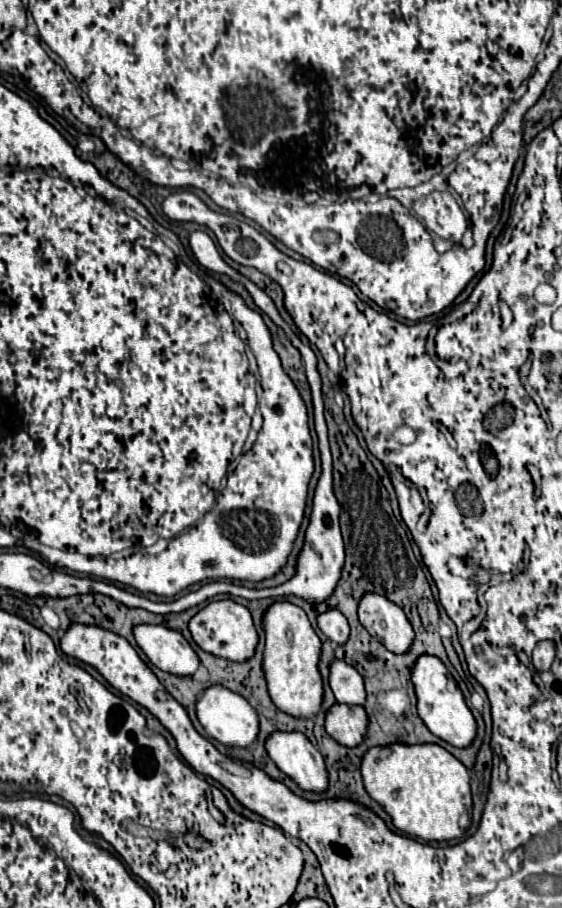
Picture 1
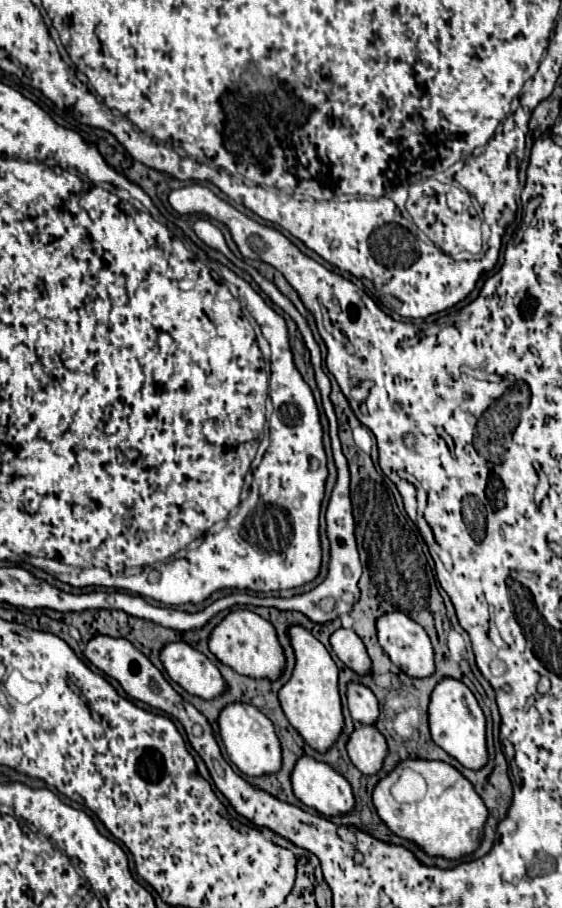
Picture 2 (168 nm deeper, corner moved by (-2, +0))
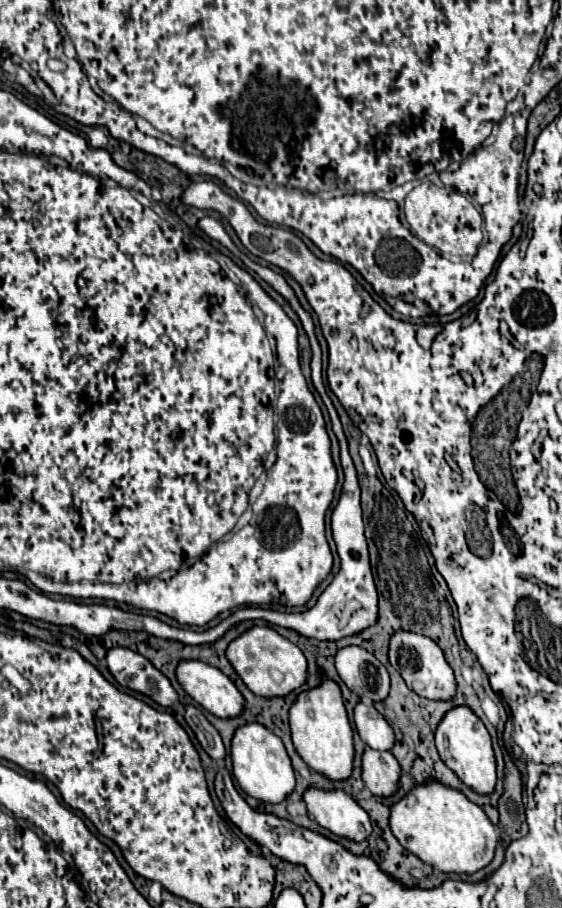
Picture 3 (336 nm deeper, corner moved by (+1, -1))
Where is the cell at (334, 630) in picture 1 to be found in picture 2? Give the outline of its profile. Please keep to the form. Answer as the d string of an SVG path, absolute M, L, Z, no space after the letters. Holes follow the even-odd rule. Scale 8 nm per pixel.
M339 627L335 633L331 633L331 647L335 655L345 663L345 667L357 671L359 675L371 671L371 661L367 659L367 651L363 647L363 641L353 629Z

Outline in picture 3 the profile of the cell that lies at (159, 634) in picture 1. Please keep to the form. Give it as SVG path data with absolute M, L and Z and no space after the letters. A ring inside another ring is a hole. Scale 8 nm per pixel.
M184 660L176 668L176 678L188 696L218 718L238 718L246 708L240 690L218 668L208 668L198 660Z

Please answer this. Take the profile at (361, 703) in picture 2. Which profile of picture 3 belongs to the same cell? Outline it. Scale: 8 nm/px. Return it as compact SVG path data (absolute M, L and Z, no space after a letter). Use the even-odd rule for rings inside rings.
M356 704L354 708L354 722L356 730L362 738L362 742L372 750L392 750L394 746L394 732L390 724L384 720L384 716L374 708L366 704Z

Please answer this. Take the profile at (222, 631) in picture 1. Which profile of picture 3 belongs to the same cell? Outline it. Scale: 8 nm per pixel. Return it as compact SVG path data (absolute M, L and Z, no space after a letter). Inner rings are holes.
M254 626L246 634L236 638L228 646L228 660L232 662L234 670L244 680L244 684L256 696L262 696L262 698L288 696L290 692L298 690L308 676L308 660L304 652L268 626Z

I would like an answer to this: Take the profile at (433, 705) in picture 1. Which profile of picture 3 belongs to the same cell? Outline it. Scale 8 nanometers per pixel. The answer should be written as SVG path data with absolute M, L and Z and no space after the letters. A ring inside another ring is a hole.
M458 706L444 720L436 730L436 748L444 764L456 772L456 776L474 792L478 794L492 794L496 788L496 760L492 750L492 740L482 724L482 720L466 706Z

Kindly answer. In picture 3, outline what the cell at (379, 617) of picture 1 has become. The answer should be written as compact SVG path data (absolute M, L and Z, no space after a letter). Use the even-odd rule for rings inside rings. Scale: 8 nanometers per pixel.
M396 632L396 636L392 636L390 640L388 656L390 656L390 664L400 672L408 688L414 690L418 696L428 700L452 700L456 696L454 670L446 662L444 652L434 640L414 632Z

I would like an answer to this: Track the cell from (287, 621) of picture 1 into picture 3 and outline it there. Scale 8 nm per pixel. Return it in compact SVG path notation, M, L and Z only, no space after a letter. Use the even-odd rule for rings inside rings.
M324 680L322 686L302 692L296 704L290 708L292 742L300 758L328 780L348 780L354 768L354 734L346 716L346 708L340 696L340 688L332 680Z

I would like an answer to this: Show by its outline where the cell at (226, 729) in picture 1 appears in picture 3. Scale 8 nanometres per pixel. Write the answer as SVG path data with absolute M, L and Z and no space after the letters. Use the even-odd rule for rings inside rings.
M246 724L238 728L232 738L230 756L234 778L248 796L266 804L280 804L294 792L296 776L286 754L286 748L282 740L276 734L268 732L268 728L264 728L262 724Z

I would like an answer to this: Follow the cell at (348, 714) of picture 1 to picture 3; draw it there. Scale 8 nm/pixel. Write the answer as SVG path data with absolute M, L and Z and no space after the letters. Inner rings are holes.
M366 748L362 756L362 778L376 798L390 798L398 792L400 764L392 752L376 752Z

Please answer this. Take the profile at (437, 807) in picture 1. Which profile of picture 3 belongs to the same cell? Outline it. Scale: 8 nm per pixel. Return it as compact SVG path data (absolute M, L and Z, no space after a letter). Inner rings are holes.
M444 784L412 788L404 800L392 806L390 828L408 852L444 874L474 874L482 870L492 862L500 842L500 832L484 810L472 804L462 792L444 788Z

